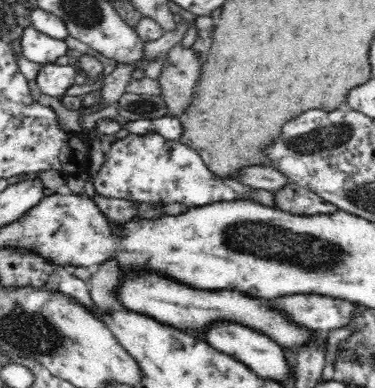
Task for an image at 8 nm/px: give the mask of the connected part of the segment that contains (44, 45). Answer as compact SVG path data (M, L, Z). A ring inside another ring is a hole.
M31 25L23 30L20 43L22 55L42 65L54 63L61 55L71 55L64 40L53 39Z

